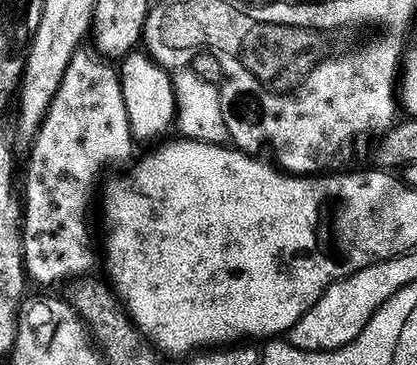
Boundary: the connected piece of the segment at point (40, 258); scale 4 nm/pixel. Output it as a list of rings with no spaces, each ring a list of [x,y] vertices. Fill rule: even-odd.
[[[79,48],[75,51],[44,116],[42,127],[38,129],[38,135],[29,147],[22,240],[26,276],[33,285],[34,282],[38,286],[58,286],[61,282],[70,284],[93,275],[94,265],[97,262],[99,265],[99,255],[98,258],[94,255],[94,242],[90,239],[90,205],[94,202],[94,189],[98,186],[102,170],[109,166],[129,167],[135,161],[134,146],[136,147],[134,133],[130,130],[130,117],[124,104],[122,79],[119,71],[110,66],[113,65],[93,49]]]

